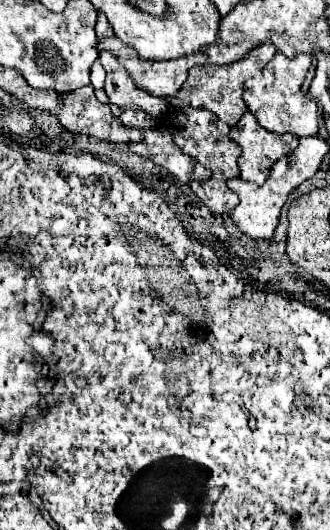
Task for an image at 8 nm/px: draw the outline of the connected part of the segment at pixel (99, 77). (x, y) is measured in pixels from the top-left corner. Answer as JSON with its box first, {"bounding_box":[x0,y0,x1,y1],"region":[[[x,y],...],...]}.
{"bounding_box":[90,60,106,90],"region":[[[96,60],[91,68],[91,74],[90,74],[91,84],[96,90],[103,89],[105,78],[106,78],[106,72],[104,68],[101,66],[101,64],[98,62],[98,60]]]}

